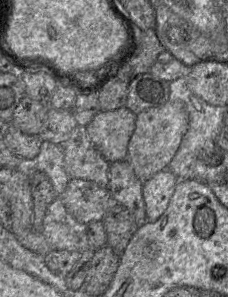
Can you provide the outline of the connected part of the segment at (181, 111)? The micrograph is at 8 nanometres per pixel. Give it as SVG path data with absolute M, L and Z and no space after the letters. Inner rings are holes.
M170 101L137 114L135 129L128 144L127 162L143 183L156 173L165 170L175 154L188 129L189 116L182 101Z

